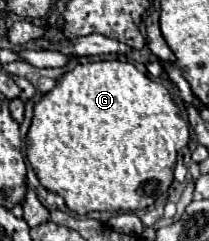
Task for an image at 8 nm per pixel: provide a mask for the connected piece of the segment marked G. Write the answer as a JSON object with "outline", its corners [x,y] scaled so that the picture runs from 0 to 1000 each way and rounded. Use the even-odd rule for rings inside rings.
{"outline":[[[569,249],[378,257],[301,307],[263,365],[167,432],[158,498],[120,564],[129,664],[187,755],[311,822],[330,871],[407,896],[445,871],[646,880],[722,855],[828,755],[856,622],[904,589],[904,523],[780,349],[713,332],[636,266]]]}

